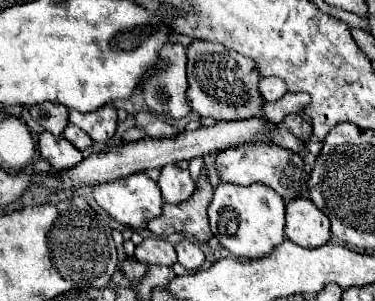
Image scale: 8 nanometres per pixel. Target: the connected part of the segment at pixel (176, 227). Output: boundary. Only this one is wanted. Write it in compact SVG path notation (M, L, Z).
M205 173L199 177L199 189L179 205L163 205L163 213L159 219L153 219L147 229L155 237L165 237L173 233L181 233L195 241L209 241L213 237L207 221L207 205L211 201L211 185L205 179Z

